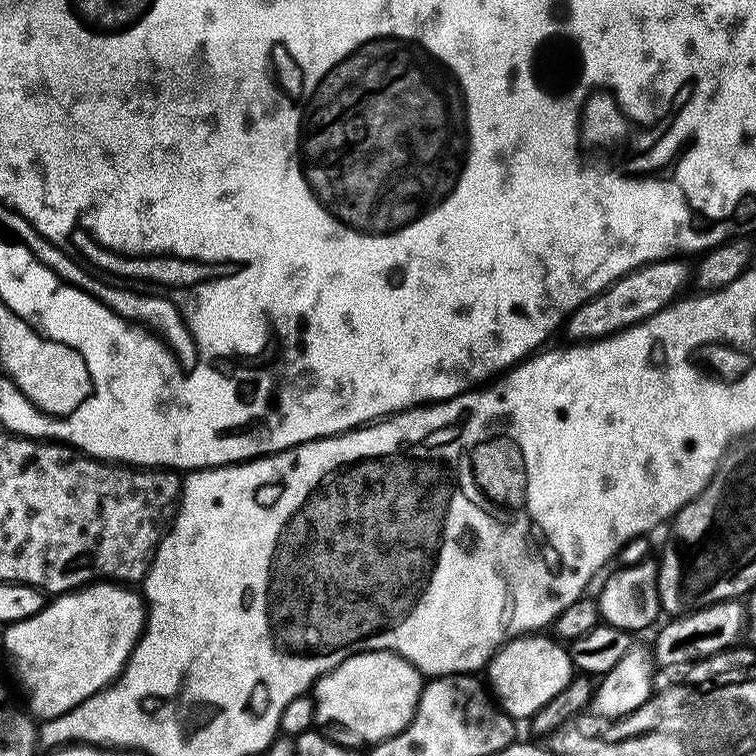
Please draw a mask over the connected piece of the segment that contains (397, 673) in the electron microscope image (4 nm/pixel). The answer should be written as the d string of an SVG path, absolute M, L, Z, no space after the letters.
M355 652L321 676L311 689L310 695L316 701L316 724L329 724L360 746L380 744L406 730L425 683L422 673L396 652Z

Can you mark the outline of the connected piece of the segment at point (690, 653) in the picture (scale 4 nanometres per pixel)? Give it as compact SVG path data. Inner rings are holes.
M716 598L711 602L669 619L668 625L650 644L653 661L659 666L674 666L677 662L694 662L733 647L746 632L746 608L736 598ZM720 599L720 600L716 600ZM728 599L728 600L724 600Z

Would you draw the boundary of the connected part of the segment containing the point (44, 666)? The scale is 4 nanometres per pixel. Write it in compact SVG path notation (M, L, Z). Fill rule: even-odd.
M119 582L86 584L74 592L65 592L49 599L38 614L3 629L4 648L16 662L21 682L28 687L27 711L37 721L66 714L66 710L107 688L124 671L147 623L147 603L143 595L134 589Z

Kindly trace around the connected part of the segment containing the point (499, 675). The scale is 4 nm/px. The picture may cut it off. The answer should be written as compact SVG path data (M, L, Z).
M548 634L513 636L492 655L486 665L486 684L491 695L517 722L531 721L555 696L562 694L574 679L572 659L567 647L559 639L544 635Z

